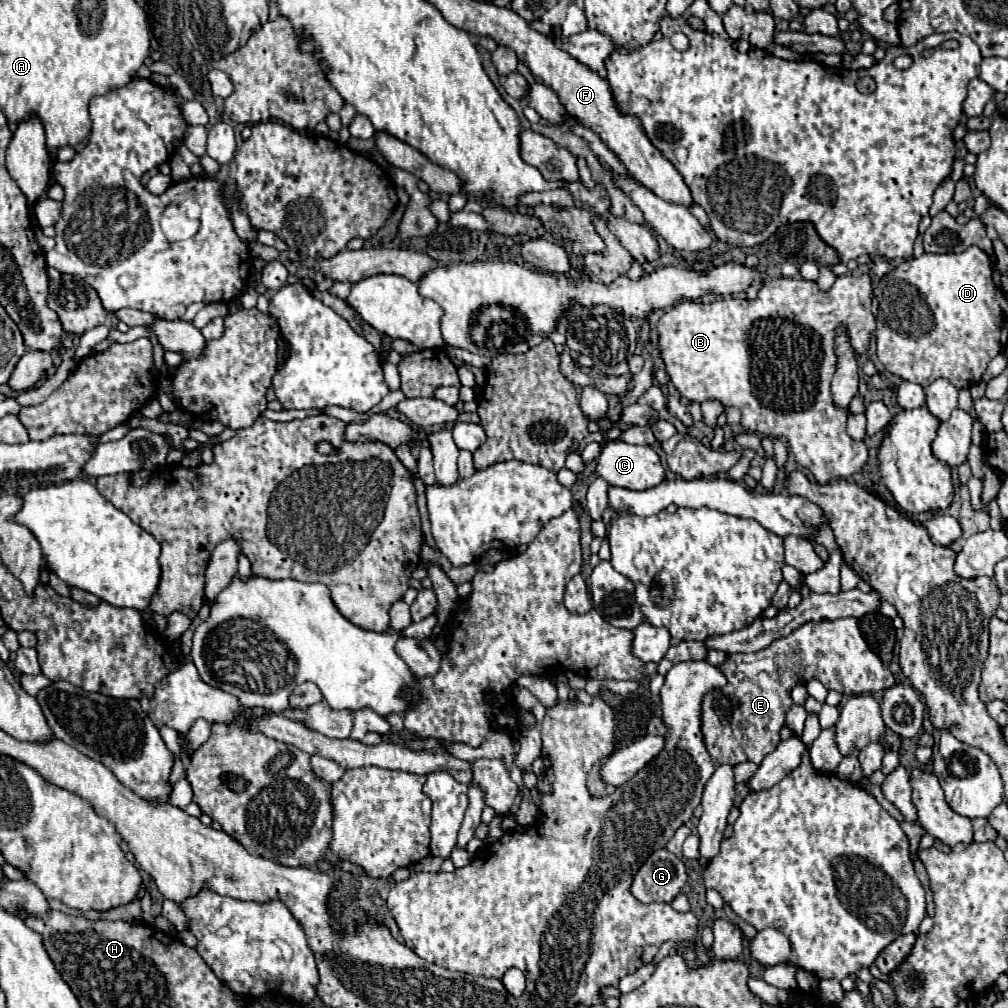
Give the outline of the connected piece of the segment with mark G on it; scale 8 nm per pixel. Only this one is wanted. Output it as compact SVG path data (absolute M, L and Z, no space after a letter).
M659 849L639 867L631 893L641 903L671 903L687 881L685 865L667 849Z

